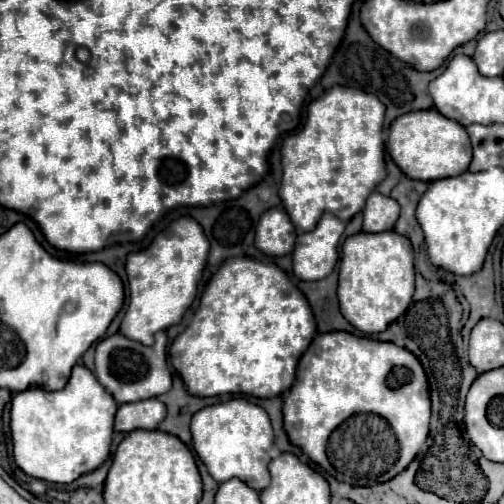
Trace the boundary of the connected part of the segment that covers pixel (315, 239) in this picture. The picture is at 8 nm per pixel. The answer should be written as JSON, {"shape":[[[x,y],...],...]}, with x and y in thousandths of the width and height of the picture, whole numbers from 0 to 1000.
{"shape":[[[645,423],[617,462],[589,470],[581,498],[581,538],[593,554],[629,558],[649,550],[673,514],[673,474],[685,442],[665,427]]]}

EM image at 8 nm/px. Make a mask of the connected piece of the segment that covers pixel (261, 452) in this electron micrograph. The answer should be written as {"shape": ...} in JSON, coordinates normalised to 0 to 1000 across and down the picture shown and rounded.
{"shape":[[[454,792],[446,800],[403,808],[379,831],[379,863],[391,903],[431,958],[470,946],[506,974],[534,962],[530,923],[538,915],[534,891],[542,883],[542,851],[522,808],[502,804],[490,792]]]}

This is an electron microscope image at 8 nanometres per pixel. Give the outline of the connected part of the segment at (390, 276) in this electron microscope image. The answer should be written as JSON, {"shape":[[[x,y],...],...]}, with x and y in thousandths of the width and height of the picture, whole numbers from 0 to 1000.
{"shape":[[[788,458],[760,462],[708,462],[685,474],[677,490],[677,526],[673,526],[673,605],[677,621],[712,653],[716,661],[752,661],[776,637],[784,637],[815,601],[823,577],[823,530],[819,530],[819,490],[815,478]]]}

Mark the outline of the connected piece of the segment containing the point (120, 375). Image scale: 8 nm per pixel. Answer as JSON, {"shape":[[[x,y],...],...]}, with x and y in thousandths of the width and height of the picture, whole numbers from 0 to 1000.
{"shape":[[[315,657],[308,665],[308,681],[300,688],[280,685],[272,677],[256,677],[236,661],[200,673],[188,692],[188,748],[236,804],[331,780],[339,772],[339,736],[331,728],[327,657]]]}

